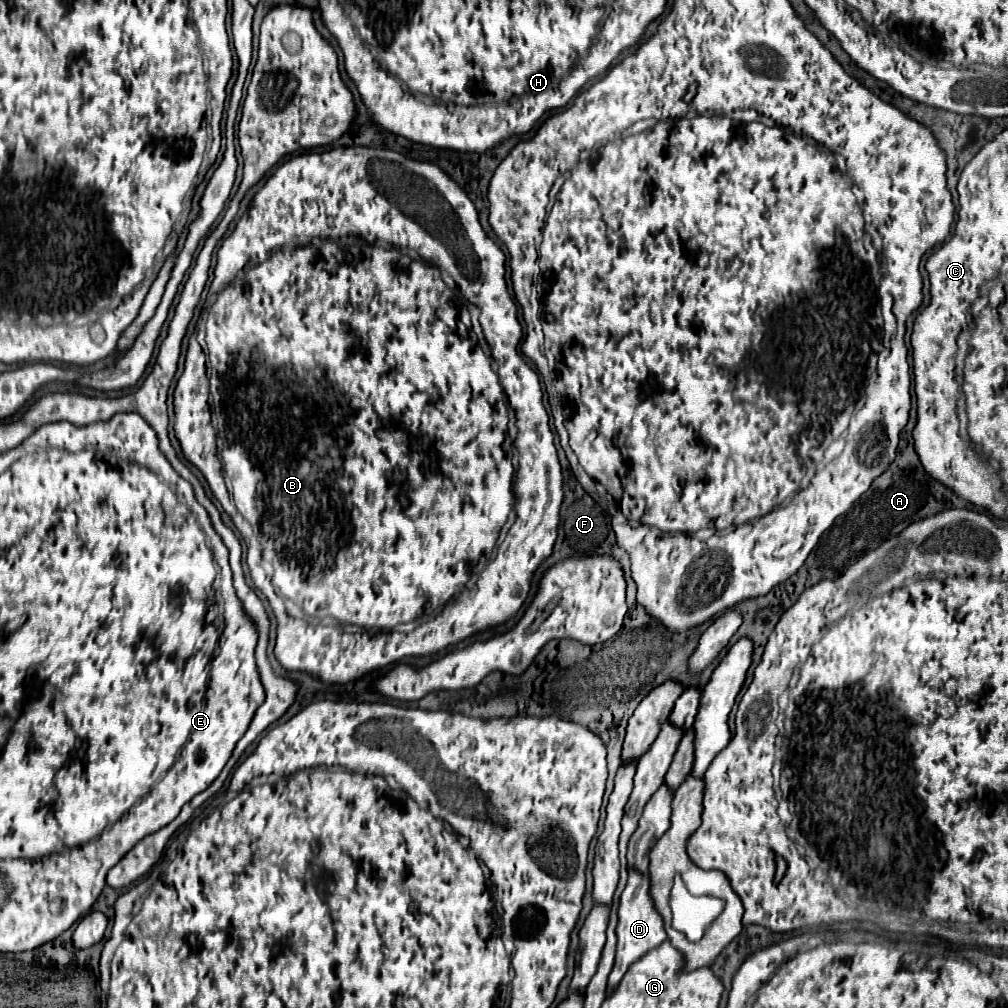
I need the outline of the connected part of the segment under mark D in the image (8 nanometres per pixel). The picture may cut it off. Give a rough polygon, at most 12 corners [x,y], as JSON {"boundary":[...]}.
{"boundary":[[630,872],[618,908],[616,962],[606,996],[666,940],[648,876]]}

